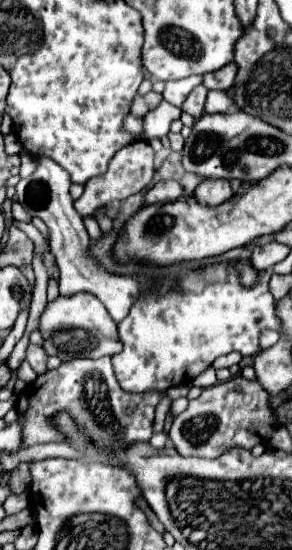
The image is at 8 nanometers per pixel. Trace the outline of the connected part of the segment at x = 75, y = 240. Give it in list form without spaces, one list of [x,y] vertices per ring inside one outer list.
[[[40,157],[36,171],[28,179],[20,179],[20,183],[16,185],[16,195],[18,201],[24,205],[24,209],[28,209],[30,215],[40,217],[48,227],[50,249],[60,267],[60,295],[70,297],[76,295],[78,291],[88,291],[96,295],[106,305],[112,319],[120,323],[134,305],[136,295],[140,295],[140,285],[130,277],[104,271],[104,267],[98,261],[88,257],[90,237],[86,233],[82,217],[76,213],[72,205],[74,201],[70,197],[70,185],[72,183],[68,173],[58,163],[54,163],[48,157]]]

